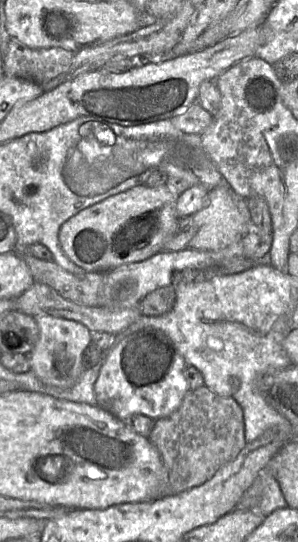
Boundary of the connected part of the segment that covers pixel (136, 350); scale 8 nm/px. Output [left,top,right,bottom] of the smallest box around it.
[94,327,190,420]

